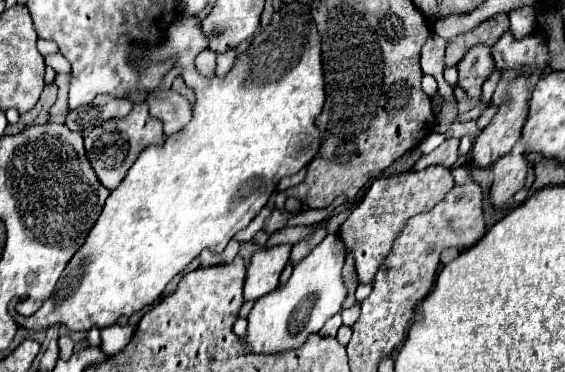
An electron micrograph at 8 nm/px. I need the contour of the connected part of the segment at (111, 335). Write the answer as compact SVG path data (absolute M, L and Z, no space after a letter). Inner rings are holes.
M113 324L113 326L101 330L101 350L107 356L115 356L127 346L127 342L131 342L131 338L133 338L133 328L131 326Z

